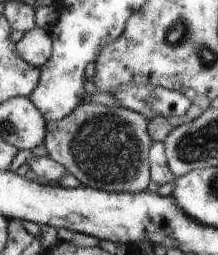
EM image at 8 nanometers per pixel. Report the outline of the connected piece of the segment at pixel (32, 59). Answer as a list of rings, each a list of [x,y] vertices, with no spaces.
[[[36,27],[29,30],[16,44],[17,55],[39,69],[52,54],[52,39],[47,31]]]

